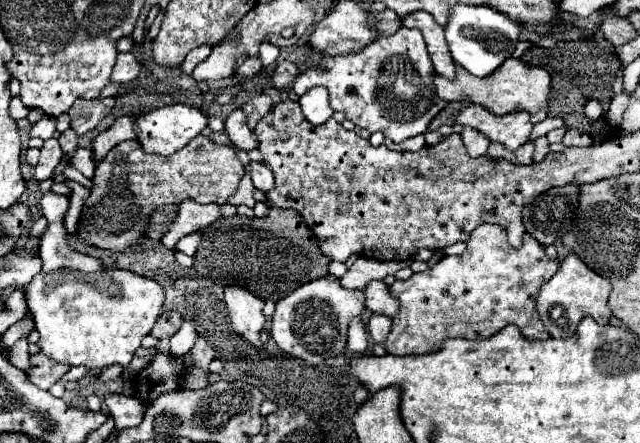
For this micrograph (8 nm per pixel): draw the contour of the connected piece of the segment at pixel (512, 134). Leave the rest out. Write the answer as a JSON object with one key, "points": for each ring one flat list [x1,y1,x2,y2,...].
{"points":[[477,105,463,107,461,113,457,115,457,123,463,127,477,129,485,137,489,137,489,141,497,141,511,151,519,149,525,141,529,141,533,129,529,121,529,113,517,111,517,113,497,117]]}

